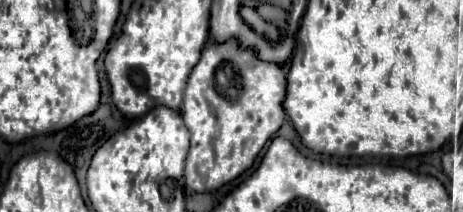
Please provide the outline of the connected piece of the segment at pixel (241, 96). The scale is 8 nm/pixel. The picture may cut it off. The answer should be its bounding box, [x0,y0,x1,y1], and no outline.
[180,40,286,192]

